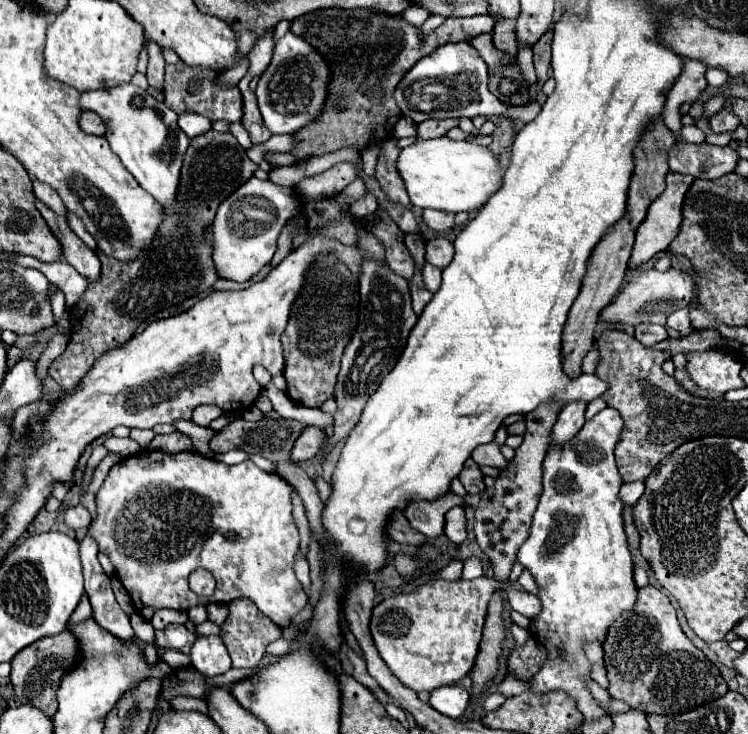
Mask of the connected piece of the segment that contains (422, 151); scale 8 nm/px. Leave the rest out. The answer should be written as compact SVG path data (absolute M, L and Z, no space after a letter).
M446 135L402 149L398 155L398 171L416 207L428 209L426 205L432 205L430 209L450 213L478 211L504 183L504 167L492 149L470 141L452 141Z

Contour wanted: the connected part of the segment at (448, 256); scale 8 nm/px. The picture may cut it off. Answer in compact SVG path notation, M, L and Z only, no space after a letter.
M438 237L438 239L432 239L426 243L426 261L444 269L446 265L450 265L450 261L454 259L454 245L444 239L444 237Z

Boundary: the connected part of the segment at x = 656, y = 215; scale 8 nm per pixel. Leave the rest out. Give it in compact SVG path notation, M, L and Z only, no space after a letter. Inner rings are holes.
M668 173L664 193L650 205L646 219L644 219L642 225L638 227L636 243L634 243L634 249L632 249L632 257L630 257L630 265L628 265L628 267L642 265L642 263L646 263L648 259L652 259L656 253L668 249L670 241L678 235L678 229L680 229L680 225L682 225L682 203L684 203L684 197L686 197L686 193L688 193L688 189L690 189L690 185L692 185L692 181L694 181L694 177L690 177L690 175Z

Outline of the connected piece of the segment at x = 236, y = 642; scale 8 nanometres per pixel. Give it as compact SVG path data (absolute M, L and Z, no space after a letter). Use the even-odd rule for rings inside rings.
M236 599L230 603L230 615L222 623L222 639L232 657L232 667L256 667L266 655L266 647L282 637L282 629L274 625L250 599Z

